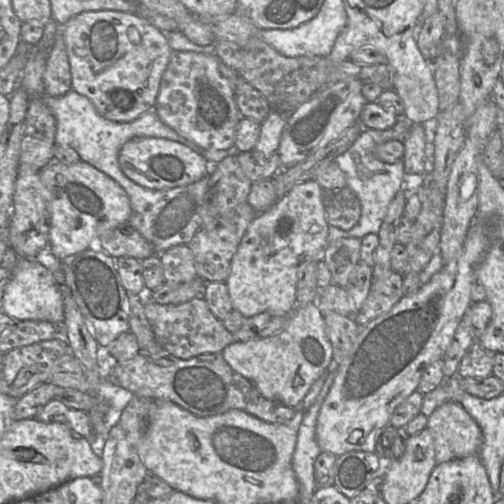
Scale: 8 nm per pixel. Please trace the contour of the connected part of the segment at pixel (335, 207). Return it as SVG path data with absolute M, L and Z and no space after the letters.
M345 186L328 193L323 190L323 204L329 226L348 231L357 224L361 216L361 205L352 189Z

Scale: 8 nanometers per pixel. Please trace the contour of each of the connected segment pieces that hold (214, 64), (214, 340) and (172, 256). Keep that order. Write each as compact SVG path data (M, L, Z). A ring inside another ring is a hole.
M172 50L154 106L165 125L205 150L233 147L236 130L243 117L235 102L234 88L230 80L221 74L219 63L215 54Z
M144 297L144 313L150 323L155 341L167 352L181 359L190 359L205 353L221 352L236 341L223 323L210 311L204 298L195 297L177 305L162 305Z
M187 245L173 246L157 255L166 283L187 283L200 278L195 269L194 256Z

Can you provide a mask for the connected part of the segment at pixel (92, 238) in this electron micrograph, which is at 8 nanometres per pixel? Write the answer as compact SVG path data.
M56 159L39 170L40 179L48 191L50 231L48 248L61 261L96 245L96 241L106 232L128 224L131 216L130 200L126 191L110 176L82 160L75 164L64 164Z

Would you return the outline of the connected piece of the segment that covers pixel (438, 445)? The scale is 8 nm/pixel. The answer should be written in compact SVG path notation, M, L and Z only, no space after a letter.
M445 402L427 419L435 449L436 465L454 459L477 455L483 443L479 425L456 402Z

